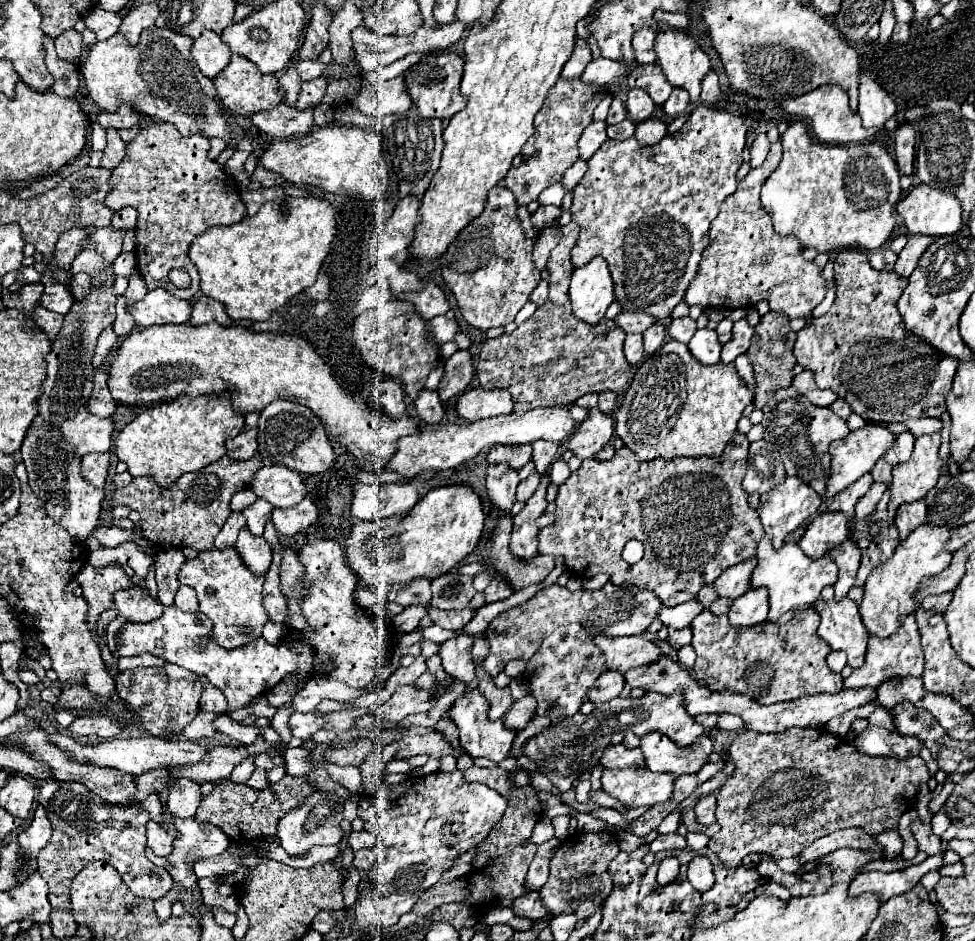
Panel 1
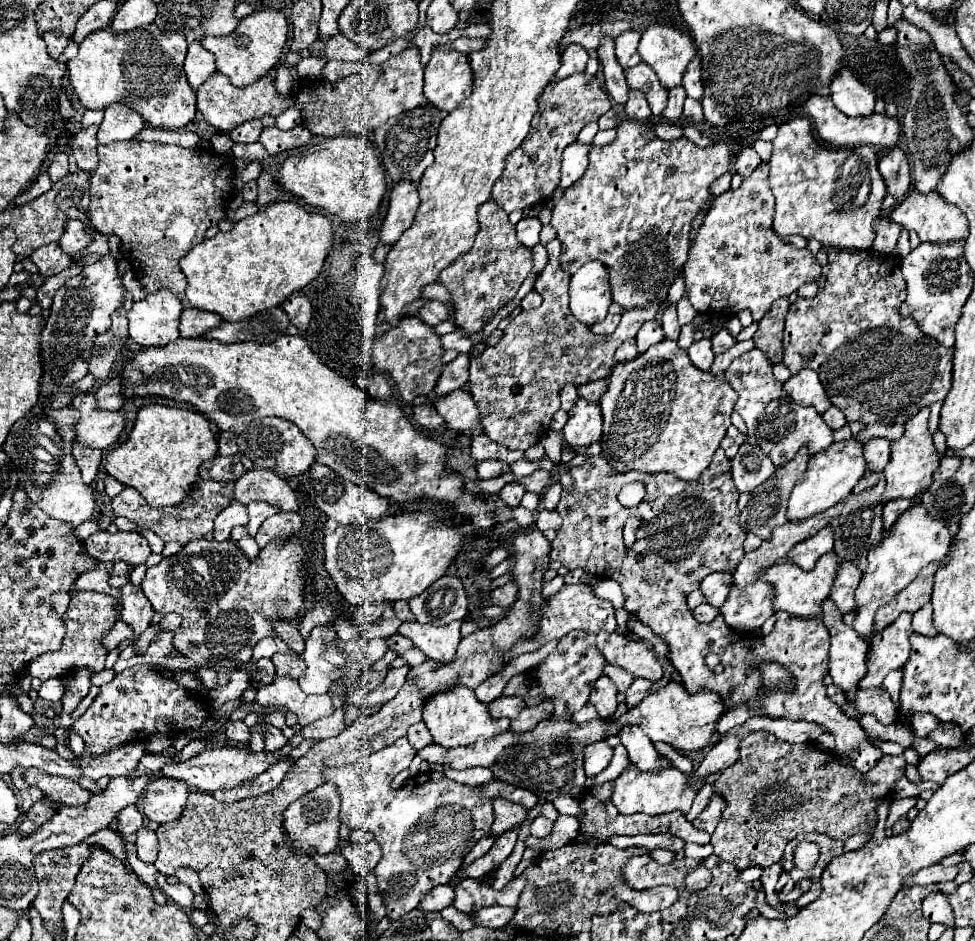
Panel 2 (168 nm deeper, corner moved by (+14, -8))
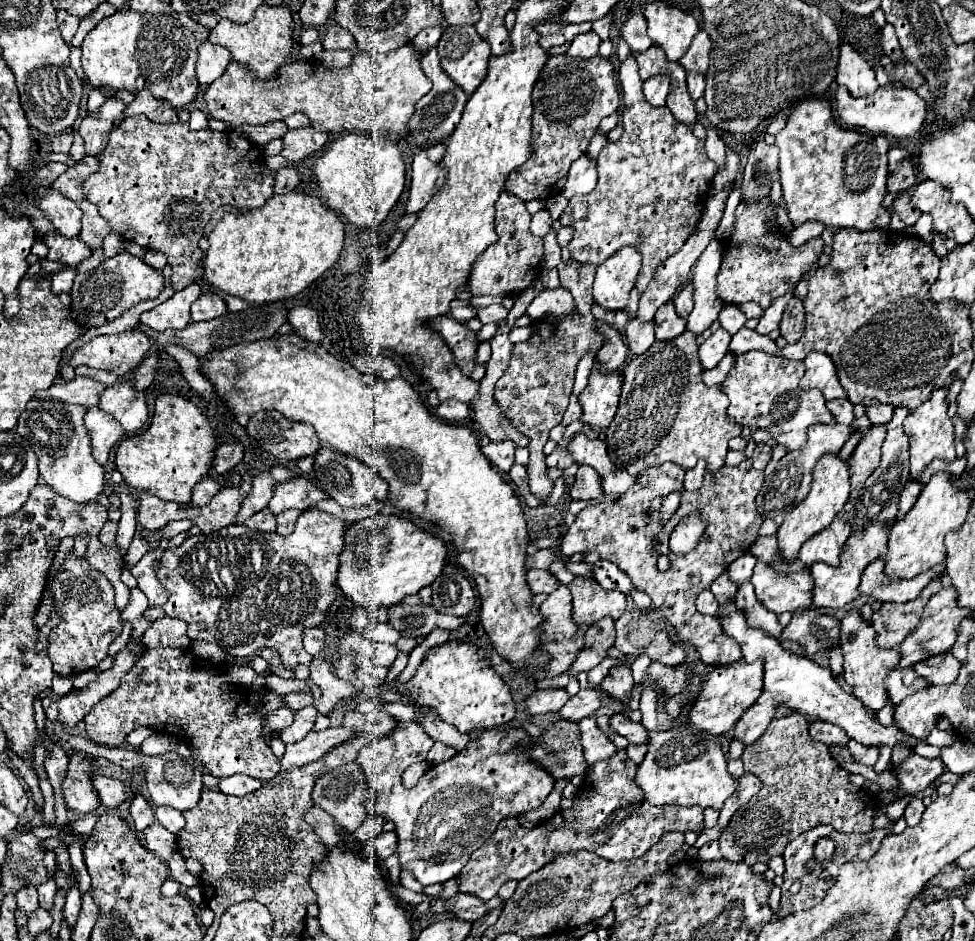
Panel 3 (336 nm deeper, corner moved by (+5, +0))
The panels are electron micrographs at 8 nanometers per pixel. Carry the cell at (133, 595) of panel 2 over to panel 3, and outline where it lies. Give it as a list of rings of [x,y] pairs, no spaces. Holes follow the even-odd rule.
[[[156,547],[156,549],[148,551],[148,553],[130,569],[130,573],[132,573],[132,575],[136,577],[136,581],[138,581],[138,589],[148,597],[150,607],[154,607],[154,605],[164,605],[166,599],[168,599],[166,587],[162,587],[162,583],[156,579],[156,573],[154,573],[154,569],[152,569],[154,559],[158,559],[158,557],[162,557],[162,555],[164,555],[164,549]]]

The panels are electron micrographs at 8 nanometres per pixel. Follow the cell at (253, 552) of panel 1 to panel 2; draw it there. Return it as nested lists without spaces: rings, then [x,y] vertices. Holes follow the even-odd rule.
[[[235,527],[231,533],[231,541],[243,551],[243,555],[247,555],[247,559],[257,559],[259,547],[257,547],[255,539],[247,533],[245,527]]]

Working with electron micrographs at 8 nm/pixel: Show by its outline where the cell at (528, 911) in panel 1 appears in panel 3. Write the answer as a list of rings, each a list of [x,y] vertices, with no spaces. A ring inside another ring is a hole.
[[[456,893],[446,901],[446,911],[464,921],[478,921],[488,913],[482,899],[466,893]]]

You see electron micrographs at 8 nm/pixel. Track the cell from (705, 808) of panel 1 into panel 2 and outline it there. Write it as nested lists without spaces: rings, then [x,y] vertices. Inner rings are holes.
[[[713,795],[709,805],[697,815],[697,819],[693,821],[693,825],[701,831],[707,831],[707,833],[713,833],[715,827],[717,827],[717,821],[719,821],[719,815],[721,815],[721,809],[725,807],[725,801],[721,795]]]

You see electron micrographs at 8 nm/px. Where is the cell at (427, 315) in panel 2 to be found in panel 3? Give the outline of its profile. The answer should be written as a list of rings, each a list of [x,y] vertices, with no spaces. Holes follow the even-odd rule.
[[[454,299],[450,303],[450,313],[448,313],[452,319],[456,321],[468,321],[468,319],[474,319],[478,317],[478,309],[474,309],[468,301],[460,301],[460,299]]]

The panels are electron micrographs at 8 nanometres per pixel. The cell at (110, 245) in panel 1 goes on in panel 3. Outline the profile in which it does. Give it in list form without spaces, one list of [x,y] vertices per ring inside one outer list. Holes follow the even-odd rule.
[[[118,253],[98,265],[94,271],[78,273],[74,279],[72,295],[72,317],[84,327],[100,327],[108,321],[118,319],[126,309],[134,307],[140,301],[156,299],[164,289],[162,271],[152,269],[142,259],[130,253]]]

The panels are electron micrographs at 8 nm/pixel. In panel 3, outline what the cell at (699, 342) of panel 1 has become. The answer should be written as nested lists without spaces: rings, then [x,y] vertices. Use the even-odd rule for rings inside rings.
[[[720,327],[716,333],[712,333],[710,339],[700,345],[700,363],[704,369],[714,369],[722,361],[722,357],[728,353],[730,339],[732,335]]]

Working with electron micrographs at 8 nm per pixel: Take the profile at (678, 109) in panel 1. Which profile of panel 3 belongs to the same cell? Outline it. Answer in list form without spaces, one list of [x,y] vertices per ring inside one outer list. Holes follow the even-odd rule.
[[[688,73],[688,93],[696,101],[704,93],[704,73]]]

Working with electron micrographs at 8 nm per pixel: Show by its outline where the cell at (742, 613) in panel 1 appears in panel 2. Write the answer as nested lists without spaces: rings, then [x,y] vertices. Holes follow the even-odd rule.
[[[757,581],[749,587],[731,587],[727,601],[721,607],[721,617],[733,629],[759,629],[767,617],[773,615],[773,587]]]

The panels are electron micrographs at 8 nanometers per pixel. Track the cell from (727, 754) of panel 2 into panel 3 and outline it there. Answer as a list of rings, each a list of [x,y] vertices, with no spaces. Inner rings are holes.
[[[764,703],[764,705],[752,705],[736,723],[734,733],[736,739],[744,741],[744,745],[752,745],[770,725],[770,721],[776,717],[778,703]]]

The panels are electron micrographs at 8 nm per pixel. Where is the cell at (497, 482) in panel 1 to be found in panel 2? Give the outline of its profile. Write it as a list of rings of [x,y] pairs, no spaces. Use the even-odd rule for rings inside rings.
[[[481,461],[481,463],[477,463],[477,477],[481,479],[481,481],[485,481],[485,479],[493,479],[493,477],[505,477],[505,475],[509,475],[511,473],[511,469],[509,469],[509,465],[507,463],[501,463],[501,461]]]

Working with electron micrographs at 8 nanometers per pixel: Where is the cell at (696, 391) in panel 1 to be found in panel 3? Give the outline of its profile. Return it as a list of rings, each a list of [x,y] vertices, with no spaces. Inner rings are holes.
[[[684,331],[672,341],[656,341],[644,355],[638,355],[624,367],[624,387],[620,395],[620,407],[606,429],[606,445],[612,463],[618,469],[626,469],[630,475],[638,475],[648,467],[662,465],[666,461],[684,469],[696,465],[698,459],[708,459],[708,471],[718,471],[724,465],[728,453],[728,441],[742,433],[740,425],[728,417],[728,397],[718,385],[706,387],[702,383],[702,365],[698,359],[696,337]]]

